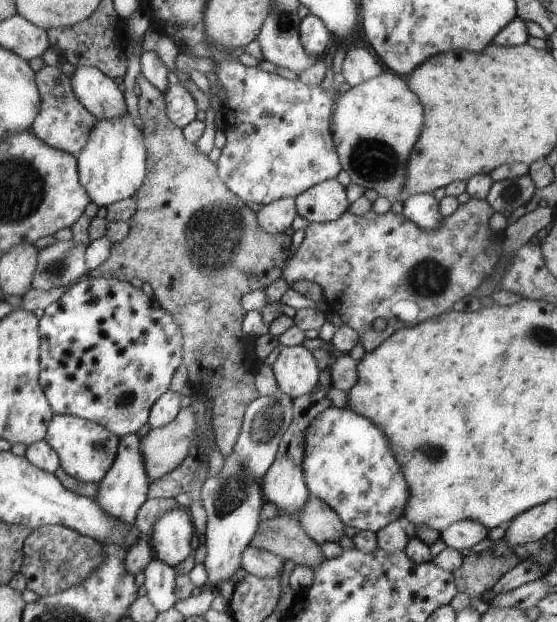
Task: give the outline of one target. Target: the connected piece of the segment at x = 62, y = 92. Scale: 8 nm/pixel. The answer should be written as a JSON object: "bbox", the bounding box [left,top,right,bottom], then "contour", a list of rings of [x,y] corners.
{"bbox":[31,64,97,156],"contour":[[[45,64],[38,74],[39,93],[42,94],[42,109],[31,127],[32,133],[42,139],[47,146],[77,156],[85,147],[97,119],[81,102],[73,91],[71,81],[59,67]]]}

